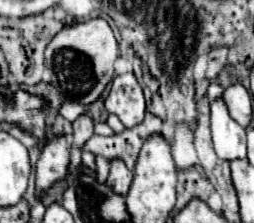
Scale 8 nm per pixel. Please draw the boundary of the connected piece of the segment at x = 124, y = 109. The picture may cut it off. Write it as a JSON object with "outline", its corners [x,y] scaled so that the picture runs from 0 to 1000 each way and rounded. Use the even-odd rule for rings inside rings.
{"outline":[[[528,327],[457,336],[441,363],[433,426],[409,453],[425,507],[465,516],[465,534],[512,578],[567,543],[575,453],[551,372],[535,363]]]}

